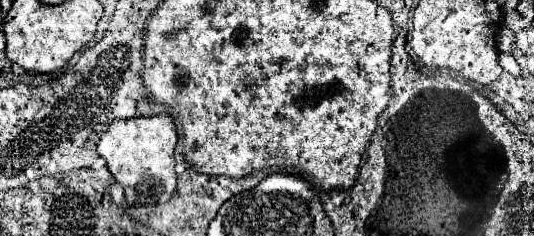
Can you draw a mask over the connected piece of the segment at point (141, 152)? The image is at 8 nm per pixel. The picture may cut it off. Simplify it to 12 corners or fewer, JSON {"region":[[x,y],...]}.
{"region":[[171,116],[113,122],[97,144],[131,206],[175,190]]}

